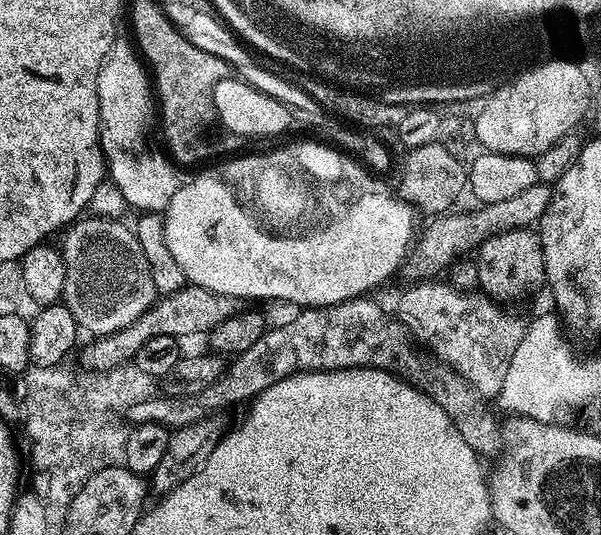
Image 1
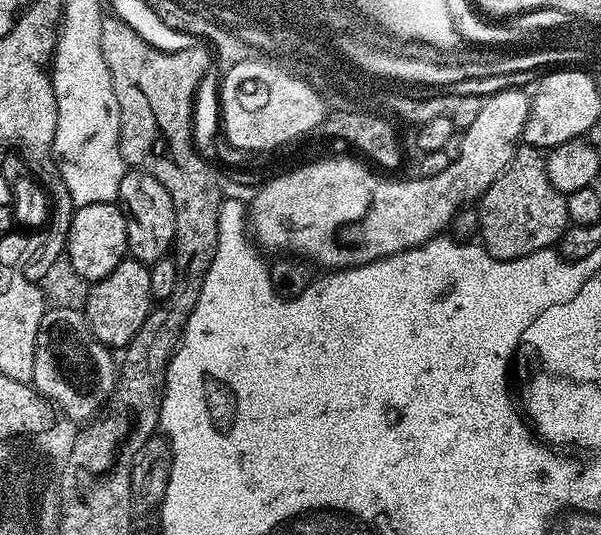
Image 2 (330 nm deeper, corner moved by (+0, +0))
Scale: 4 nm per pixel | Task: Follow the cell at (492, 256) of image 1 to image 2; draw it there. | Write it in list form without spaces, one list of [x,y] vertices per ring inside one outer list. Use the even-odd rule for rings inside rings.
[[[531,146],[517,147],[512,160],[506,166],[504,173],[499,176],[484,195],[479,197],[480,204],[480,236],[482,247],[488,255],[498,258],[501,262],[511,262],[514,258],[534,256],[543,253],[551,246],[559,245],[561,236],[568,231],[568,202],[565,193],[548,181],[548,162],[545,153]]]

